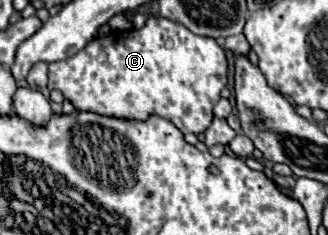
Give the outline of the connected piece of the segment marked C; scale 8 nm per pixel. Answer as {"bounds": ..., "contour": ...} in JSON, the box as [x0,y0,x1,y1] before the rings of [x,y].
{"bounds":[50,16,228,134],"contour":[[[150,16],[142,28],[132,28],[126,32],[110,32],[106,36],[96,36],[86,44],[78,54],[66,60],[58,60],[50,64],[50,90],[60,90],[64,98],[68,98],[74,108],[90,110],[104,116],[118,118],[134,118],[146,120],[150,114],[158,114],[176,124],[182,134],[202,134],[214,114],[212,108],[220,100],[222,88],[228,84],[228,60],[224,48],[214,38],[204,38],[192,34],[178,22],[172,22],[162,16]]]}

